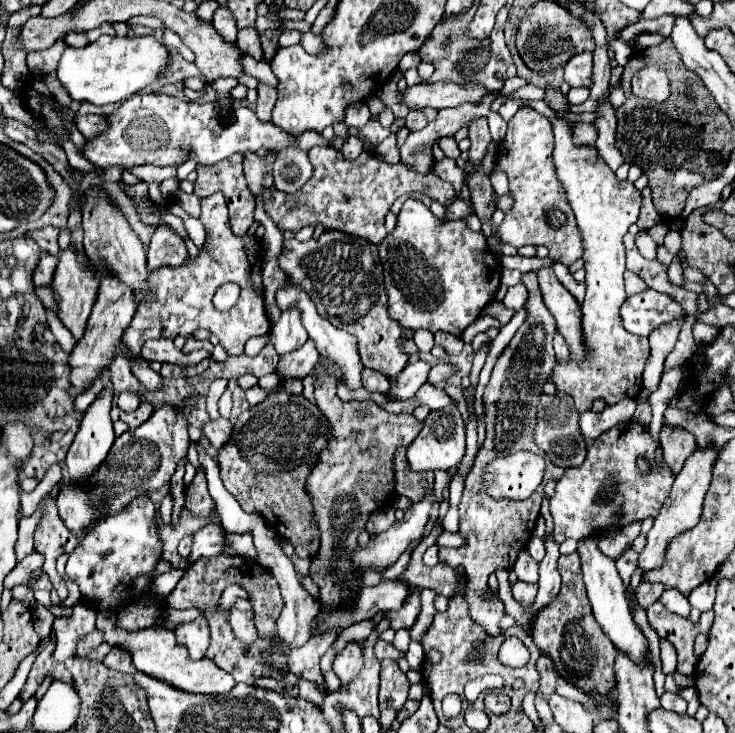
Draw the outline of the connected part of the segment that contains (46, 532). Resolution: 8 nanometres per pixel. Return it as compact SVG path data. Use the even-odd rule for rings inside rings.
M43 498L43 512L41 520L35 530L35 550L45 556L45 572L49 580L53 582L53 588L57 590L57 596L61 600L67 598L67 586L63 578L55 570L55 560L65 554L65 550L75 550L79 544L79 538L73 532L67 532L67 526L63 520L59 520L57 504L51 498Z

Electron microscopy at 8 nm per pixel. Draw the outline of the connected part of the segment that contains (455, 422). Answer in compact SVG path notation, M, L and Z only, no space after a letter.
M443 408L437 412L431 412L423 420L423 428L417 434L417 438L409 444L407 448L407 462L415 472L425 472L425 470L447 470L455 464L461 462L465 454L465 428L463 428L463 418L457 408Z

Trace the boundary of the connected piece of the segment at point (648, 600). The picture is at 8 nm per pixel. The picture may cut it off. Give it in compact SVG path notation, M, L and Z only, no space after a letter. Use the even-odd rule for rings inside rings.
M641 582L637 588L637 602L641 608L649 608L655 604L663 594L663 584L651 584L651 582Z

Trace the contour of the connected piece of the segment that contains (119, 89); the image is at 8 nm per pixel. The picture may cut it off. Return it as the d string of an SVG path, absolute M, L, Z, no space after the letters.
M101 36L85 48L65 48L57 66L57 80L63 84L63 88L75 102L103 106L139 94L141 88L145 88L157 78L159 70L163 70L165 64L167 50L153 36Z

